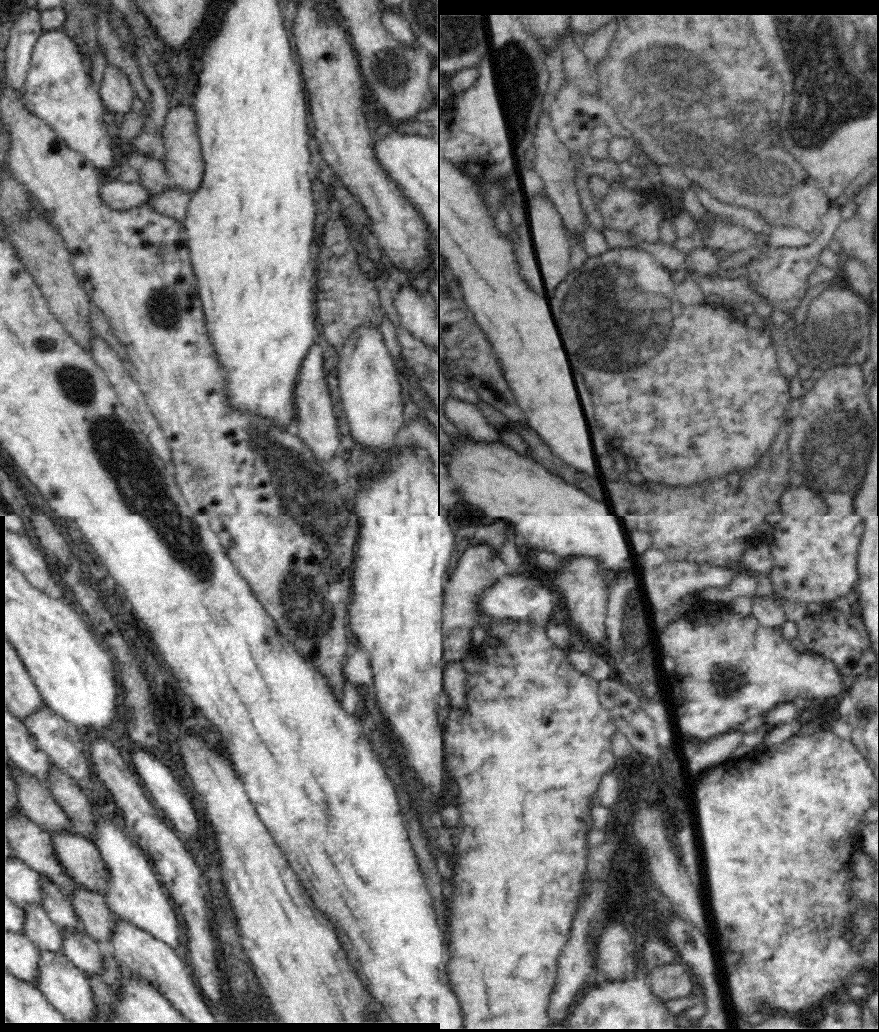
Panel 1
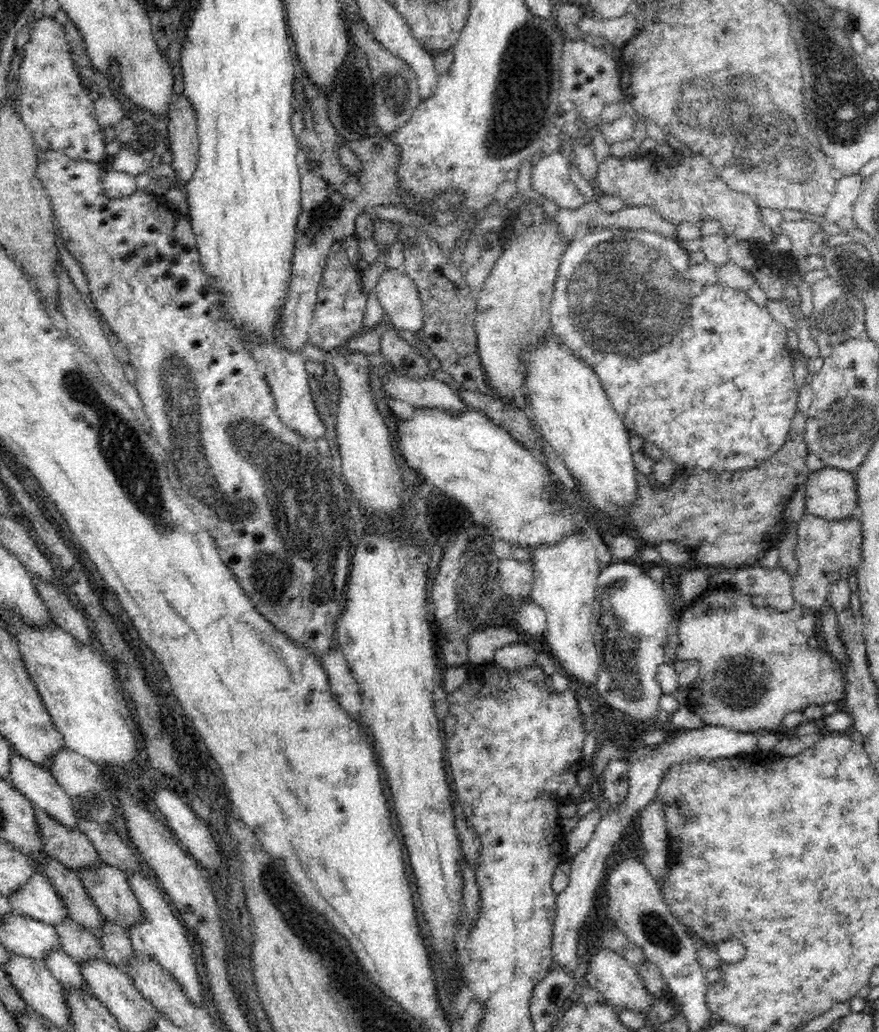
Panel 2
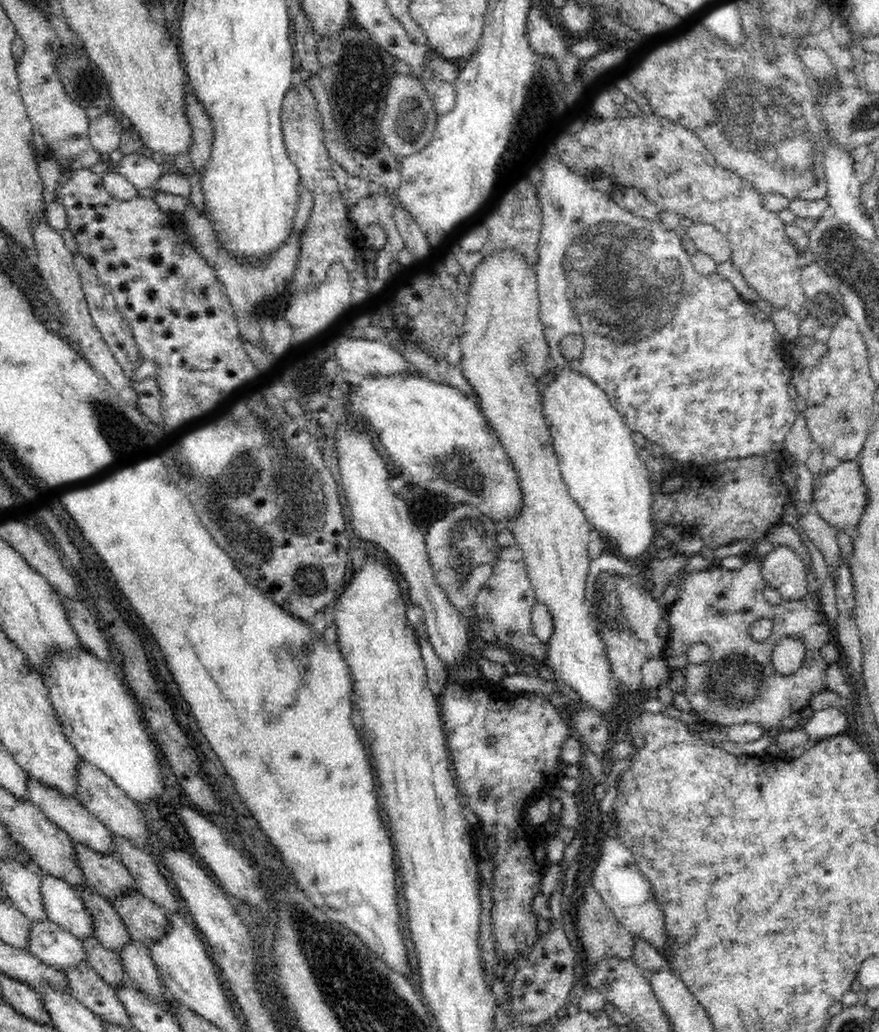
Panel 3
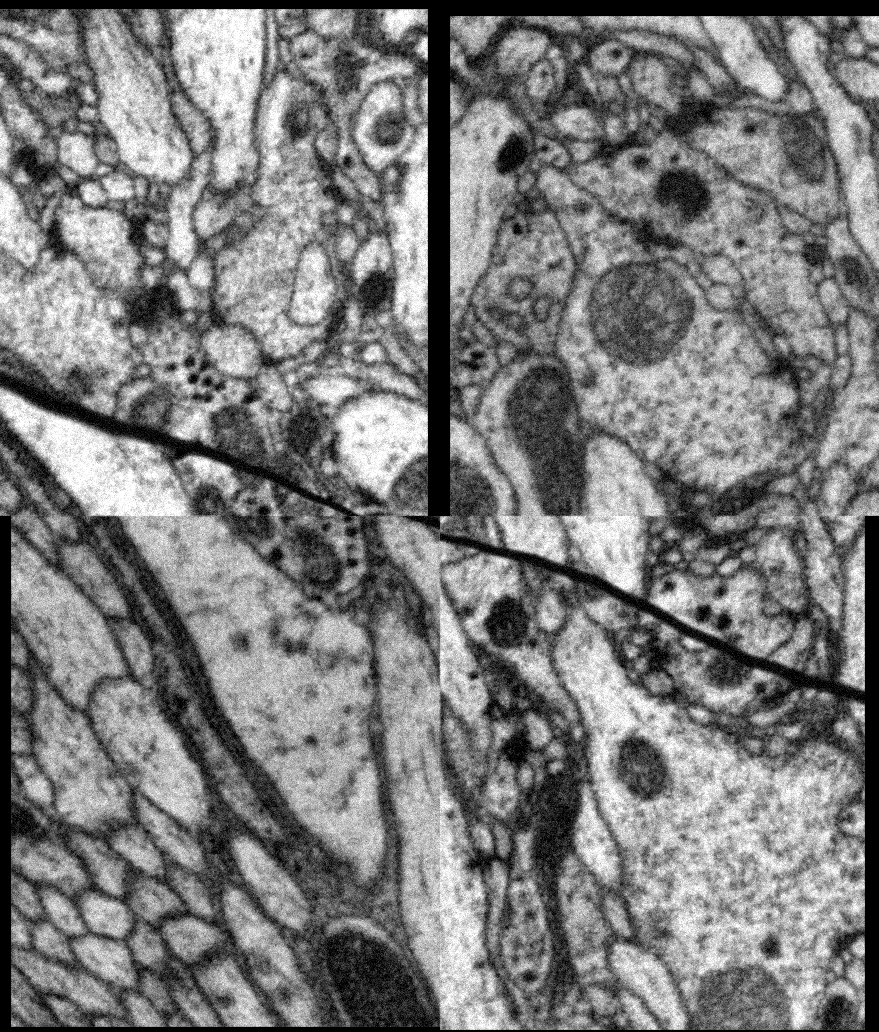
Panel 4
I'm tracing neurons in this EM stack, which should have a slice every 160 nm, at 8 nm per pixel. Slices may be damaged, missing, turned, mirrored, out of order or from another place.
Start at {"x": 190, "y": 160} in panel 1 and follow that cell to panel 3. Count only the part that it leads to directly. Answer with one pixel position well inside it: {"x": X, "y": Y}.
{"x": 203, "y": 128}

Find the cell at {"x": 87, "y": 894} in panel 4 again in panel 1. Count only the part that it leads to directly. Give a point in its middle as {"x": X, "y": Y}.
{"x": 19, "y": 881}

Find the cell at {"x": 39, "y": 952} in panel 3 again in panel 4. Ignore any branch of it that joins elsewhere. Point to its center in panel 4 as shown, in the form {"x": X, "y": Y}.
{"x": 110, "y": 960}

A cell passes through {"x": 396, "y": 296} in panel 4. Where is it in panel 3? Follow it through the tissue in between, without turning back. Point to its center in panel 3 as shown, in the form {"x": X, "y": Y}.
{"x": 490, "y": 157}

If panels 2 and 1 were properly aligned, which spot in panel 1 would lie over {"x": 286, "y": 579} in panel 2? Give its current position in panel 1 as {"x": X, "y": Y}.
{"x": 296, "y": 568}

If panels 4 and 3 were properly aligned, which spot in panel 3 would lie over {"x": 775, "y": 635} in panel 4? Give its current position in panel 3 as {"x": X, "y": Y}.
{"x": 792, "y": 621}

